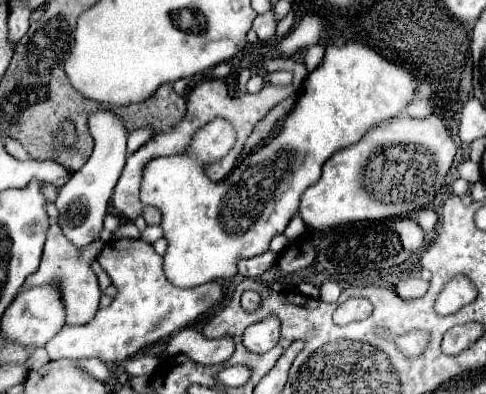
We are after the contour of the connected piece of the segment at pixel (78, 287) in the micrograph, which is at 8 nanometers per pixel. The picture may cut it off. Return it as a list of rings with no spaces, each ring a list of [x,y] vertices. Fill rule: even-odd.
[[[51,224],[49,232],[47,232],[47,242],[43,248],[43,258],[41,258],[41,266],[35,274],[31,274],[27,278],[27,288],[31,286],[41,286],[45,282],[59,282],[61,286],[61,294],[63,294],[63,302],[67,308],[67,324],[85,324],[89,322],[99,306],[99,298],[101,298],[101,290],[97,284],[97,276],[91,270],[91,262],[97,258],[99,250],[103,248],[103,242],[97,240],[93,244],[89,244],[85,250],[77,250],[71,240],[67,240],[67,236],[63,234],[63,230],[59,228],[59,224]]]

